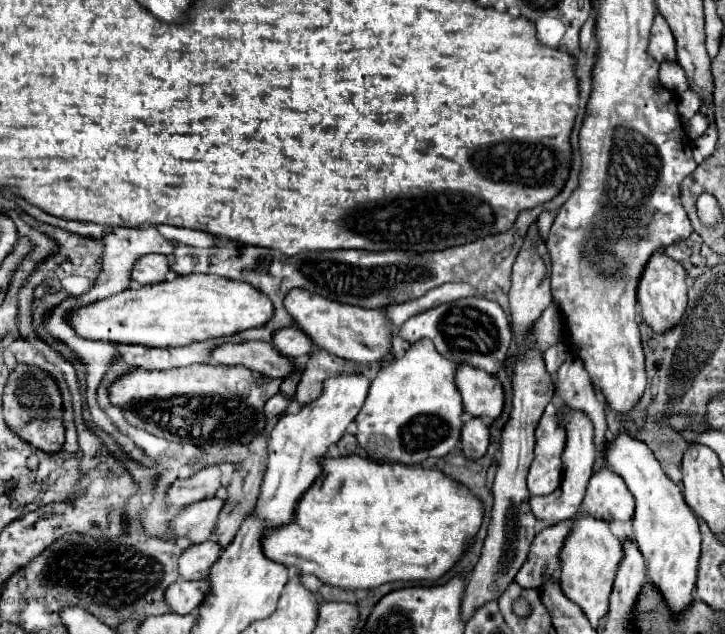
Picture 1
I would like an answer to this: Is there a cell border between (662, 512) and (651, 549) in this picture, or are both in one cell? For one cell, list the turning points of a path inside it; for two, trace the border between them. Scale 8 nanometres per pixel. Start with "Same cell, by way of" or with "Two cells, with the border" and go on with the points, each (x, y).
Same cell, by way of (659, 531)

